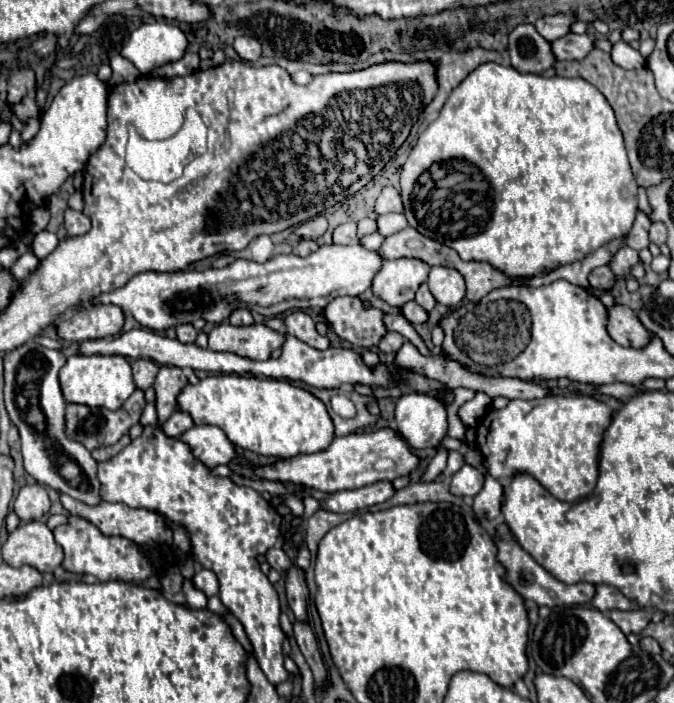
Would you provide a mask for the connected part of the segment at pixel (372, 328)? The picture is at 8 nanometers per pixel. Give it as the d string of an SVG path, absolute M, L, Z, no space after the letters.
M340 296L326 308L326 320L332 330L358 348L374 348L388 332L384 326L384 312L378 308L364 308L360 298Z

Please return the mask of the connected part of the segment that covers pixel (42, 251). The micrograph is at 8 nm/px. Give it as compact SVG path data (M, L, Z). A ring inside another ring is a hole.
M38 232L30 244L30 250L42 260L46 258L50 252L54 252L54 248L58 246L58 236L52 232Z

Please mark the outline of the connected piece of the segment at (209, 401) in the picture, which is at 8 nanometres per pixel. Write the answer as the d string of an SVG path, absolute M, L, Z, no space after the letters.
M236 374L208 376L198 384L188 384L176 400L178 410L188 412L194 424L218 426L234 446L262 456L288 458L300 452L320 452L334 440L334 424L326 406L288 380Z

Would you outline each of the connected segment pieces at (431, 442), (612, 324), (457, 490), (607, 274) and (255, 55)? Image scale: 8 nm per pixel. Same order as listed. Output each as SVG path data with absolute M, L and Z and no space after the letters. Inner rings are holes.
M406 394L396 404L396 424L414 450L434 448L446 436L446 406L428 394Z
M614 306L608 310L608 334L620 344L628 348L644 348L652 338L650 332L642 326L636 314L628 306Z
M464 464L452 476L450 492L456 494L456 496L476 496L482 490L482 484L484 484L484 474L478 468Z
M600 266L590 272L588 280L590 280L592 288L610 288L614 284L614 274L612 274L610 266Z
M240 36L234 40L234 50L236 54L246 60L246 62L254 62L260 58L260 52L262 52L262 46L258 40L252 40L252 38L246 38L246 36Z

